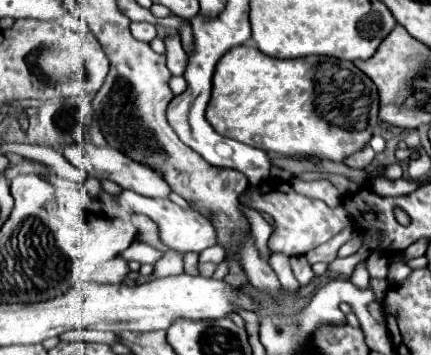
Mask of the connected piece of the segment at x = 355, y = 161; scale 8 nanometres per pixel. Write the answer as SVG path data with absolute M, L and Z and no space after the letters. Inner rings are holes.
M366 146L364 150L360 150L360 152L352 154L352 156L348 156L348 158L344 160L344 164L346 164L348 168L366 170L366 168L368 168L368 164L370 164L370 146Z

